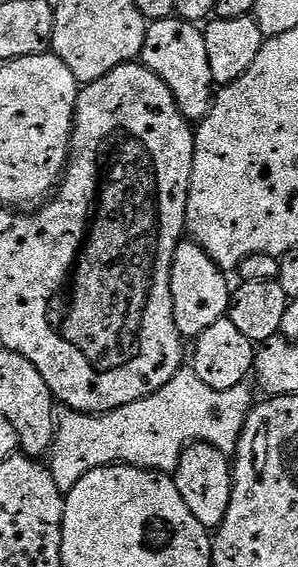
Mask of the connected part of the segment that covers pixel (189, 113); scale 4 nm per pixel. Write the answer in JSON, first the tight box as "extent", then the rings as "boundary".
{"extent":[139,17,215,121],"boundary":[[[180,17],[149,23],[139,59],[168,85],[185,119],[200,121],[205,118],[213,104],[215,84],[211,77],[211,61],[207,61],[205,33],[198,24]]]}

